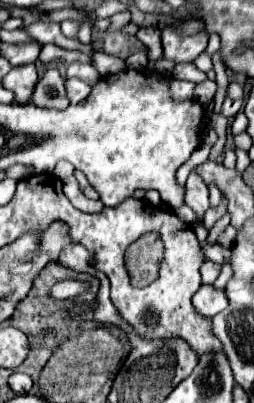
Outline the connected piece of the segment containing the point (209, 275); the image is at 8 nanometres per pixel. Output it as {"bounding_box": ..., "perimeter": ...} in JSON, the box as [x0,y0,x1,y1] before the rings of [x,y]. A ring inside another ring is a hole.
{"bounding_box":[200,260,222,284],"perimeter":[[[206,260],[206,262],[204,262],[204,266],[200,268],[200,274],[202,274],[202,284],[212,284],[212,282],[218,278],[220,268],[222,268],[220,264]]]}

